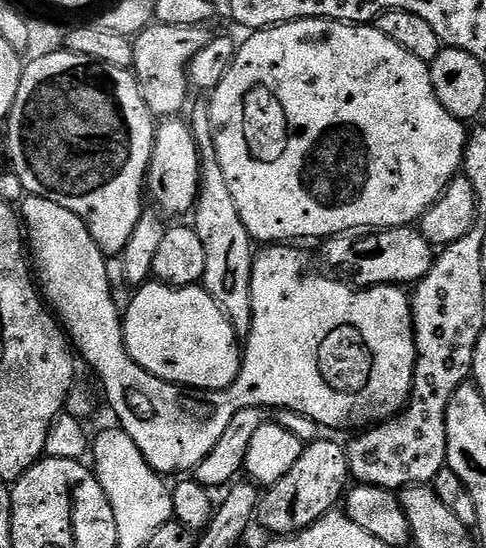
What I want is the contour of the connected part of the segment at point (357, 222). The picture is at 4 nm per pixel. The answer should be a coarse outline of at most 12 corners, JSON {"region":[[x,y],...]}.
{"region":[[377,25],[253,31],[209,95],[255,243],[414,226],[468,133]]}

